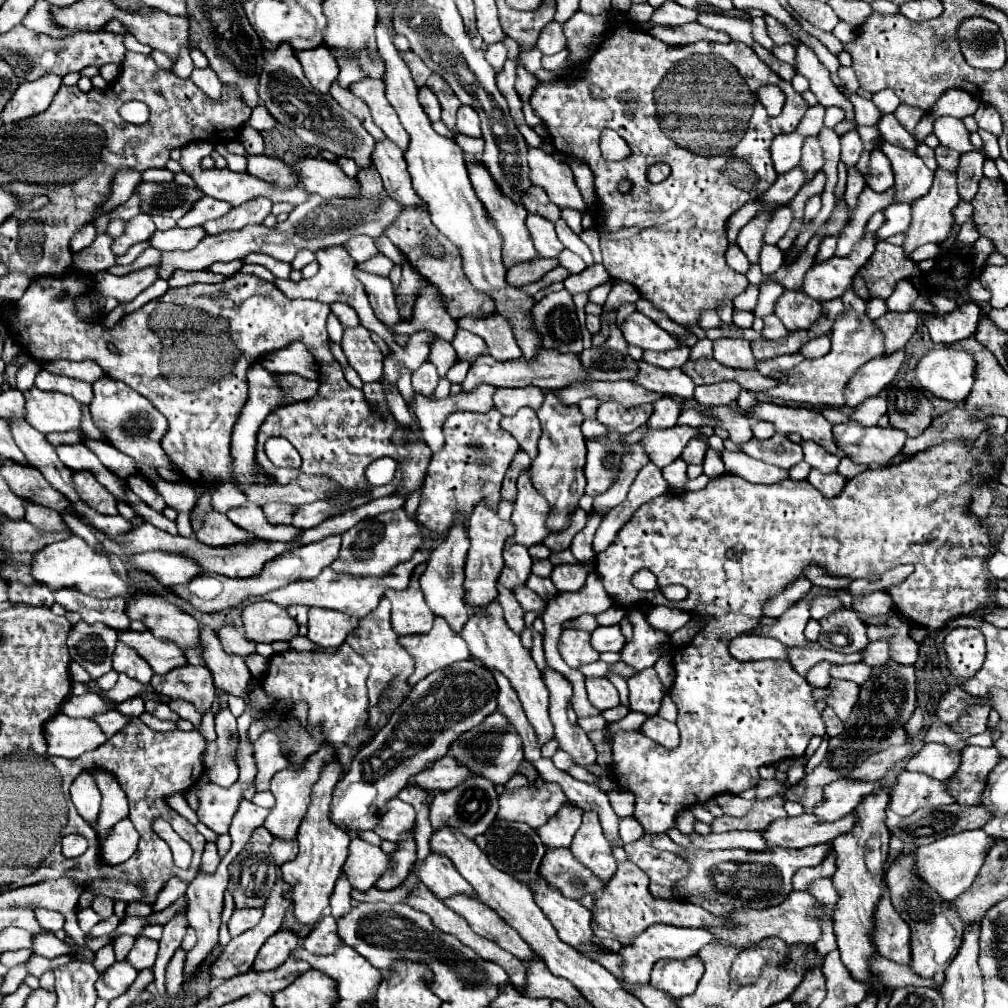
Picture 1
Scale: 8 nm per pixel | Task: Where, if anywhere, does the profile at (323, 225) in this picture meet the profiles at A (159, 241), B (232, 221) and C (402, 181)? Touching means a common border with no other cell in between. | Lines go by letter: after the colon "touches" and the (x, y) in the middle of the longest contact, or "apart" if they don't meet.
A: touches (182, 249)
B: touches (236, 230)
C: touches (385, 188)

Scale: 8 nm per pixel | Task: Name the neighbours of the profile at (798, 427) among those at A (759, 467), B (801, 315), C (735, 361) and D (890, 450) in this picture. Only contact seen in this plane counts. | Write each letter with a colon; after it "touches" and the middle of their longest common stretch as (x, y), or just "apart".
A: apart
B: apart
C: apart
D: touches (835, 442)

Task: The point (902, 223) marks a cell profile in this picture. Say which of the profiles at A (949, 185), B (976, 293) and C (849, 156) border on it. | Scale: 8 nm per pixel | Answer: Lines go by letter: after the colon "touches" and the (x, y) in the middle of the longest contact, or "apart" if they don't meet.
A: touches (911, 219)
B: apart
C: apart

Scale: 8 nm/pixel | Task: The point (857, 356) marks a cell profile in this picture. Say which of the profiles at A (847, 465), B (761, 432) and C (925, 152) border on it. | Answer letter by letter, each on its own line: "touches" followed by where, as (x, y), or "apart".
A: apart
B: apart
C: apart

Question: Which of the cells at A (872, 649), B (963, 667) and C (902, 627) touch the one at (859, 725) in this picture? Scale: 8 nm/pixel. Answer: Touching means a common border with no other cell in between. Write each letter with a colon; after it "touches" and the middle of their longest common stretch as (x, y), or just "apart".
A: touches (882, 664)
B: apart
C: touches (901, 662)

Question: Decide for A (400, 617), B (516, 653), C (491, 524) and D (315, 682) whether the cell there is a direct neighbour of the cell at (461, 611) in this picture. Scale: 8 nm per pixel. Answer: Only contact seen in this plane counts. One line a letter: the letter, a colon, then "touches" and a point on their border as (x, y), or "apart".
A: touches (423, 592)
B: touches (466, 621)
C: touches (463, 568)
D: apart

